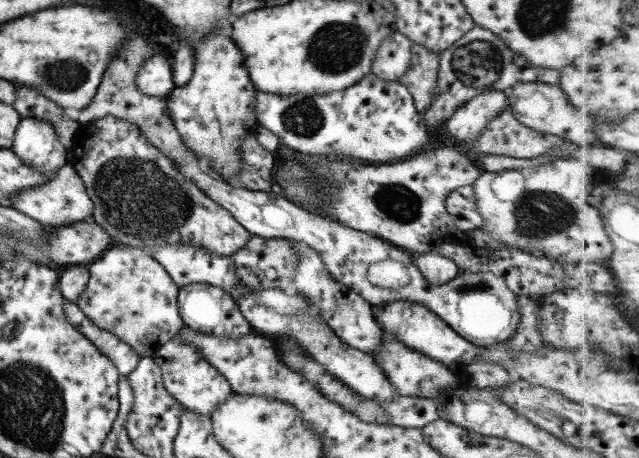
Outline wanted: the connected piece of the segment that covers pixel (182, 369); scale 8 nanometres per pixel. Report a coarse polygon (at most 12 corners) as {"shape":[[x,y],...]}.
{"shape":[[169,340],[151,356],[167,393],[197,415],[231,395],[195,346]]}

